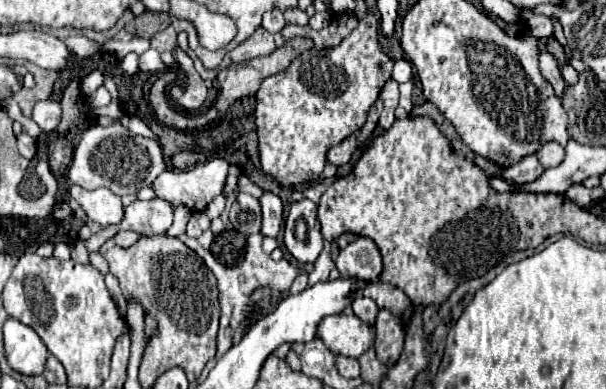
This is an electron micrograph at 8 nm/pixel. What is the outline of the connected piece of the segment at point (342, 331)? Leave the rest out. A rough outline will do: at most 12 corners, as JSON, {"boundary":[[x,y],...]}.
{"boundary":[[355,314],[323,318],[317,336],[333,354],[359,358],[375,324]]}

